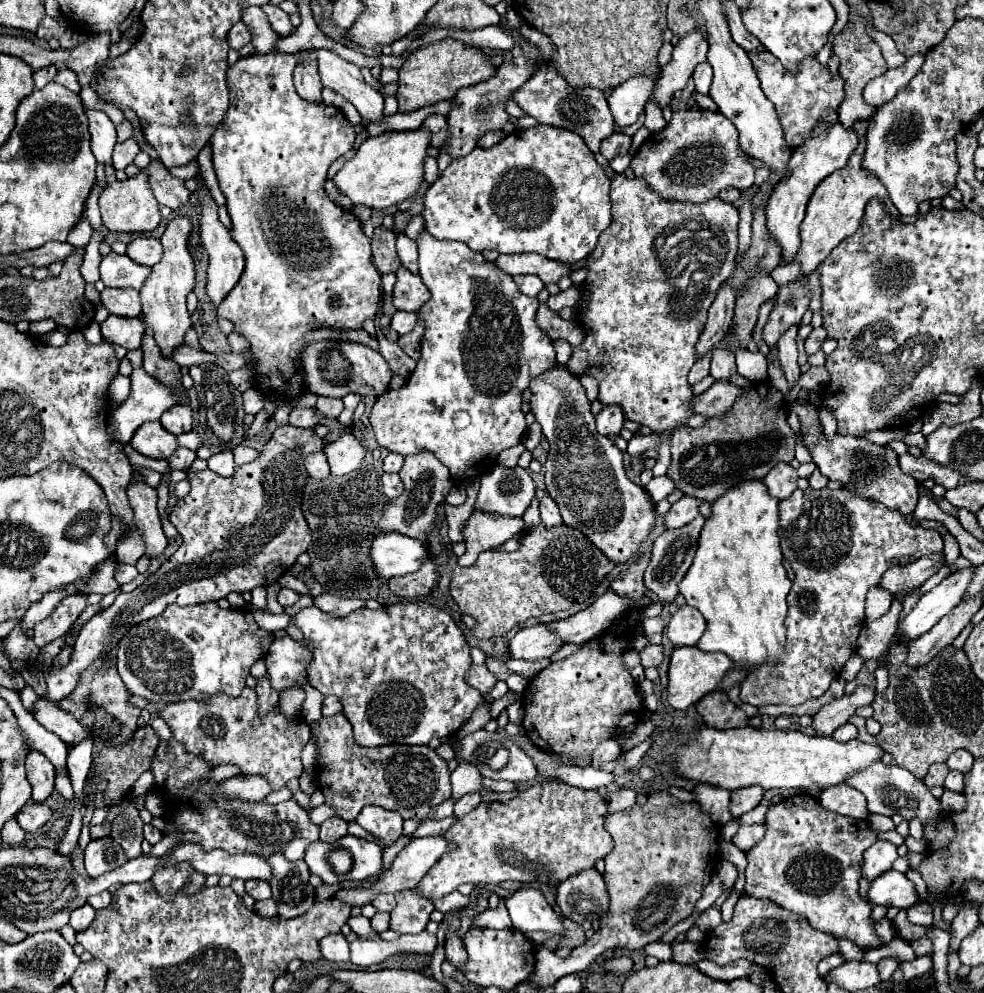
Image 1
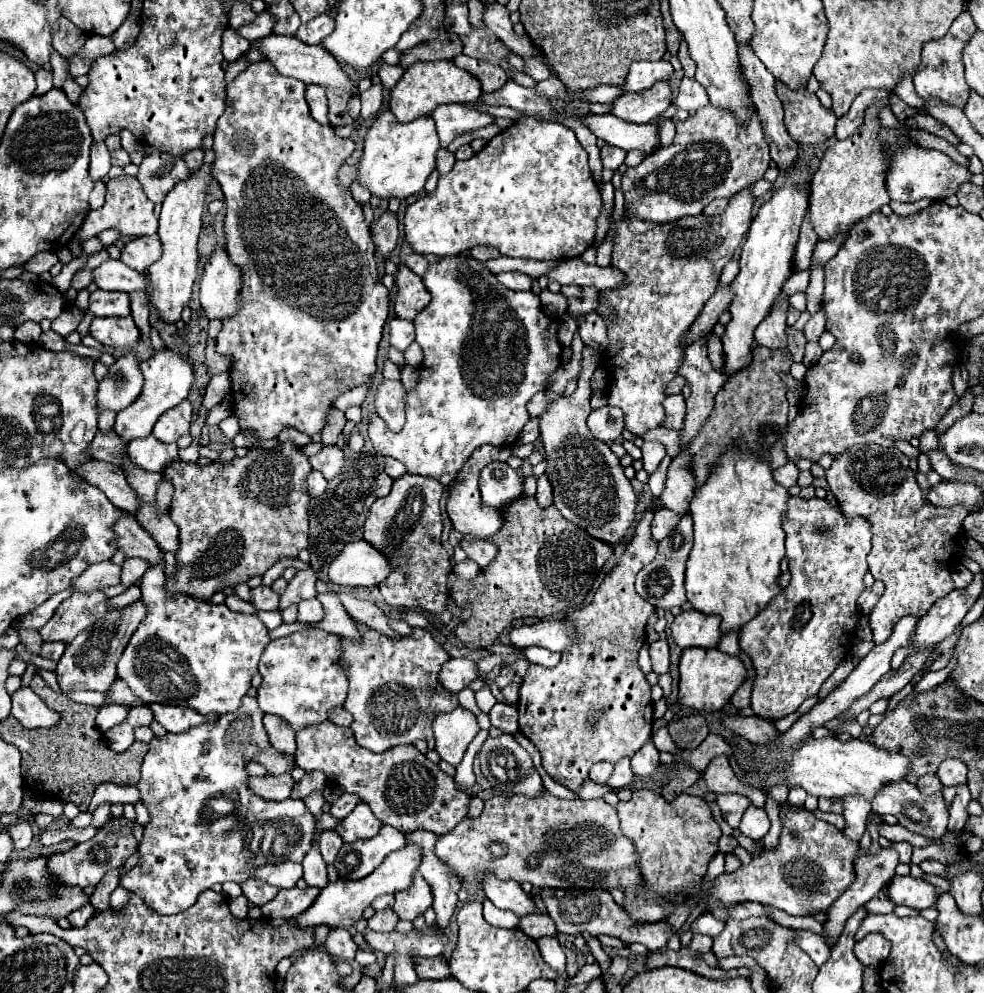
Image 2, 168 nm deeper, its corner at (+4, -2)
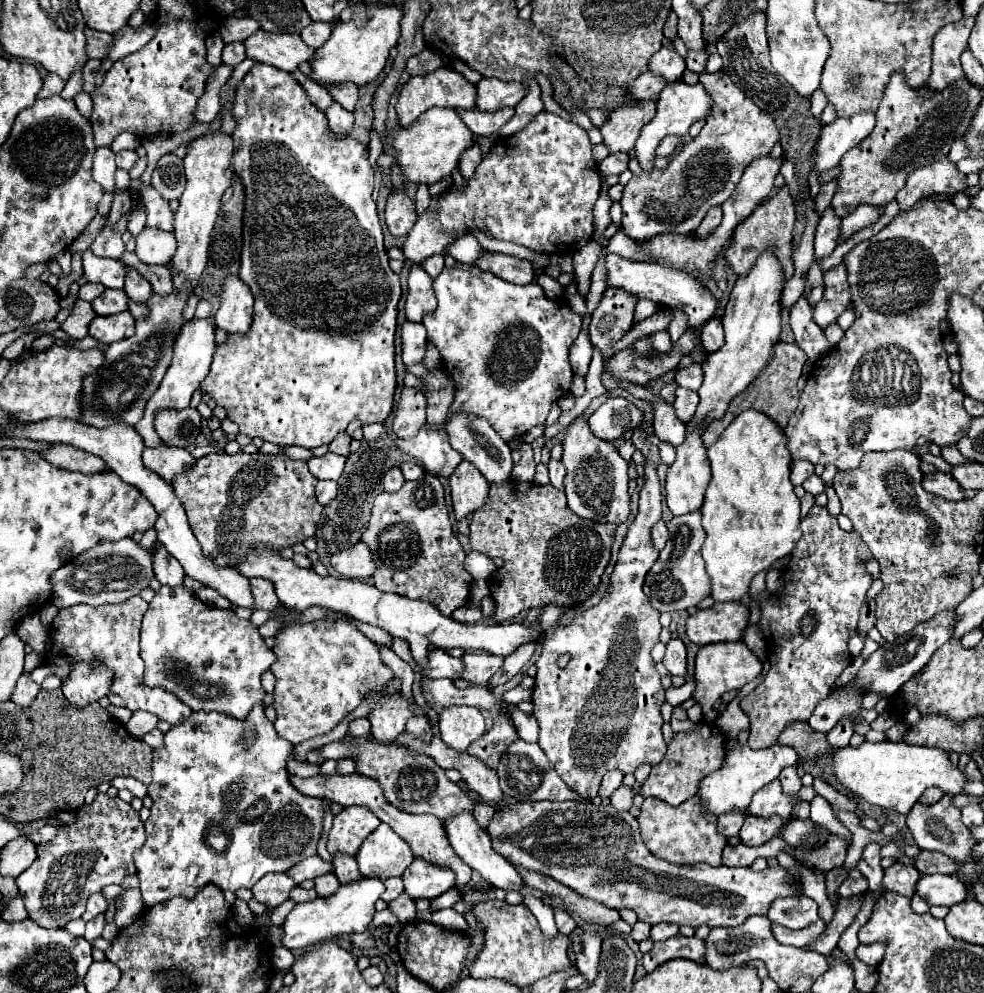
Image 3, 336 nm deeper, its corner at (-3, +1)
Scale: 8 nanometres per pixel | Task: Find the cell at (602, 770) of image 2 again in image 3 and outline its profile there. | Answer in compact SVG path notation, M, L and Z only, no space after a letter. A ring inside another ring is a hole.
M618 770L606 772L606 774L604 774L604 778L602 778L602 784L600 784L598 796L600 796L600 798L610 798L610 796L612 796L612 792L622 784L622 778L624 778L624 774L620 774Z

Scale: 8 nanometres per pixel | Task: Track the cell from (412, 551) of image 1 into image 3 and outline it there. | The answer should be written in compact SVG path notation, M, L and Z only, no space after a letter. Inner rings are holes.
M364 542L354 544L348 550L340 550L330 556L330 566L344 578L354 580L368 580L372 578L376 564L372 560L372 554Z

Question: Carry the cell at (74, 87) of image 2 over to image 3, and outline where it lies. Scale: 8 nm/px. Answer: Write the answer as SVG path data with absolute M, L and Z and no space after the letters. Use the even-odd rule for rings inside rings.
M80 92L74 102L76 102L78 112L80 112L84 118L90 118L90 114L92 114L92 98L90 98L90 94Z

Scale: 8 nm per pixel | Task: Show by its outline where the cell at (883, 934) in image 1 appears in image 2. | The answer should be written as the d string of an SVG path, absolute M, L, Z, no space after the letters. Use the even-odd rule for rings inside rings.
M871 933L855 943L855 957L863 965L883 967L883 963L889 957L889 951L891 951L891 943L881 933Z

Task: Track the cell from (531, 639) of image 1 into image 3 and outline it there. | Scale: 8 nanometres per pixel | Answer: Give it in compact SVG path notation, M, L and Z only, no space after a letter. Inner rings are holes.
M464 654L464 672L460 672L460 678L472 682L472 684L488 684L490 676L500 668L500 656L492 654Z

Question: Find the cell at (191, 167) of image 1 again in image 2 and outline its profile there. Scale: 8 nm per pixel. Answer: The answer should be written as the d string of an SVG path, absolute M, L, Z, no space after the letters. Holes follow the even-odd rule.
M193 149L191 151L188 151L183 156L184 161L187 164L188 169L192 172L198 169L201 164L203 163L204 159L204 151L203 149Z

